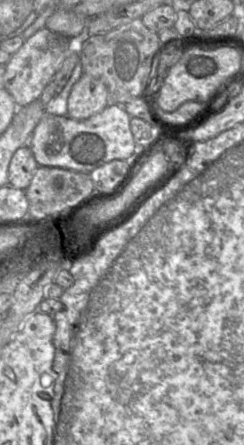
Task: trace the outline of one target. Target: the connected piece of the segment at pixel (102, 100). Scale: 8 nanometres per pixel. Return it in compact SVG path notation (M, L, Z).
M84 74L73 85L68 97L67 115L84 120L100 113L108 106L108 88L88 74Z

